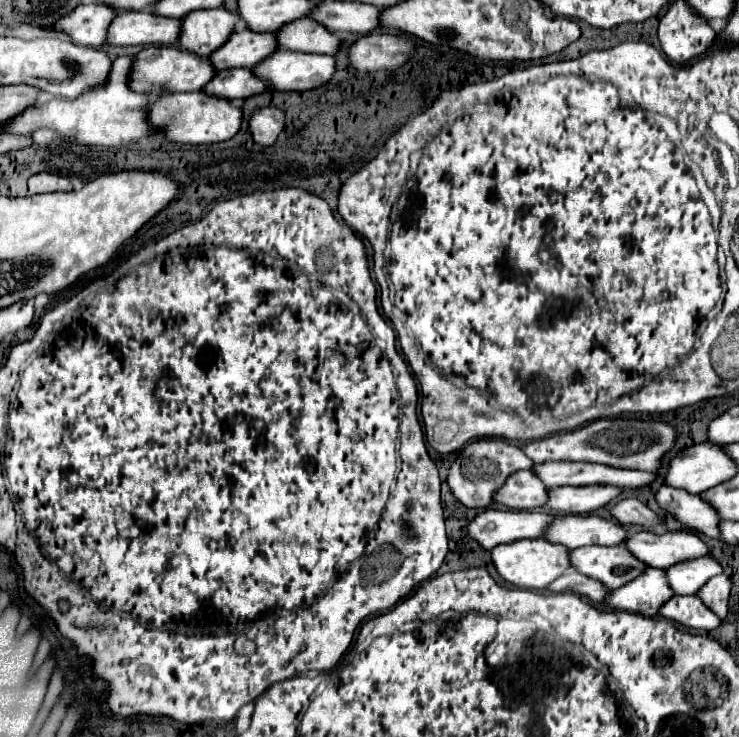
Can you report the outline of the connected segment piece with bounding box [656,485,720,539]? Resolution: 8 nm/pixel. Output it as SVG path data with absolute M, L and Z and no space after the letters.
M662 485L656 493L656 503L686 529L702 537L716 539L716 521L720 521L720 517L708 503L698 499L698 495L688 495L688 491Z

